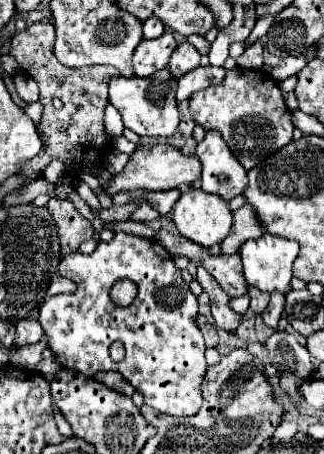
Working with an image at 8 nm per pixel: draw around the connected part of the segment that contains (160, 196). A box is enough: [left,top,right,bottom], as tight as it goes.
[112,189,182,215]

